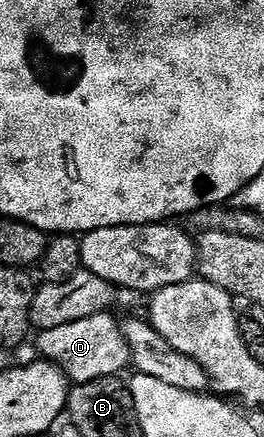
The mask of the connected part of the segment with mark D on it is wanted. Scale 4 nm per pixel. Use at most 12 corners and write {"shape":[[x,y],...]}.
{"shape":[[111,312],[39,334],[36,349],[81,385],[129,368]]}

